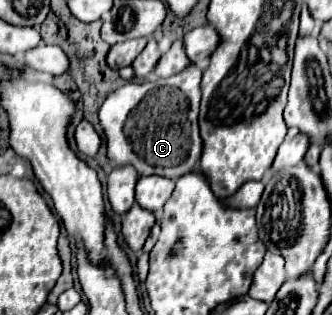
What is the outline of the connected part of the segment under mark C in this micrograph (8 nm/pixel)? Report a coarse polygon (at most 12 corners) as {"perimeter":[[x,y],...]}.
{"perimeter":[[201,69],[99,111],[113,165],[179,179],[201,157]]}

